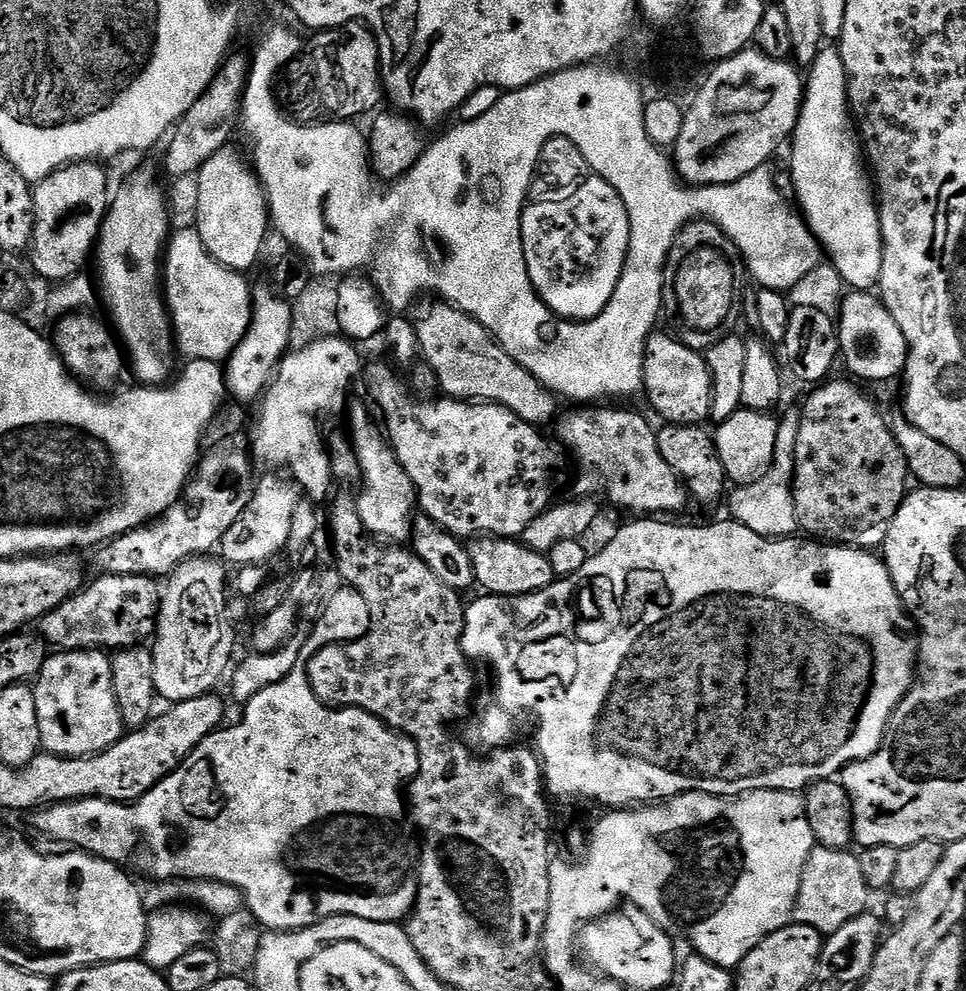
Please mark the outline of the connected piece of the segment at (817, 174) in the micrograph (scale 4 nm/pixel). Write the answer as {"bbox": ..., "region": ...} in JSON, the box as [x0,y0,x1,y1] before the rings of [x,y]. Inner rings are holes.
{"bbox":[790,47,882,290],"region":[[[839,47],[821,48],[806,72],[804,103],[800,106],[800,117],[796,130],[790,137],[792,144],[792,184],[796,187],[796,200],[805,224],[815,234],[827,259],[849,289],[872,290],[879,285],[882,270],[882,230],[880,210],[876,202],[874,181],[862,155],[862,145],[854,127],[852,113],[848,106],[848,79]]]}

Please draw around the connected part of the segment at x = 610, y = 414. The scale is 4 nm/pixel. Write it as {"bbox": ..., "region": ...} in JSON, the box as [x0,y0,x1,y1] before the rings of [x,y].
{"bbox":[555,406,690,514],"region":[[[580,406],[577,412],[568,412],[555,421],[555,439],[569,453],[576,455],[580,463],[580,484],[588,488],[596,479],[604,487],[608,500],[612,504],[621,504],[624,508],[636,512],[632,514],[664,514],[660,512],[680,512],[690,504],[688,489],[684,481],[666,466],[666,458],[662,458],[662,450],[658,450],[657,429],[644,416],[636,412],[627,412],[624,408],[604,408],[608,406]]]}

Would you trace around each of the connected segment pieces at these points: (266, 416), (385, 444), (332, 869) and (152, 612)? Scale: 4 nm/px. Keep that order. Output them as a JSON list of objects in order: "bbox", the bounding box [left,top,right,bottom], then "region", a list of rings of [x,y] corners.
[{"bbox":[250,334,362,502],"region":[[[339,334],[335,336],[322,337],[320,340],[314,342],[313,345],[310,345],[306,350],[298,350],[297,352],[289,351],[288,355],[280,361],[280,366],[276,369],[275,377],[268,391],[264,393],[262,399],[259,401],[258,407],[260,407],[260,413],[258,413],[256,416],[256,429],[254,429],[253,432],[250,432],[251,455],[255,457],[259,463],[261,460],[261,462],[264,464],[273,464],[273,466],[276,467],[273,469],[276,470],[284,470],[280,468],[288,467],[289,470],[292,471],[292,473],[290,473],[291,479],[295,481],[295,483],[299,485],[299,487],[303,489],[303,491],[307,493],[311,499],[317,502],[323,502],[323,500],[327,498],[328,491],[331,490],[332,486],[334,487],[334,479],[331,472],[330,458],[328,457],[328,452],[325,448],[325,441],[322,439],[322,434],[320,438],[320,432],[318,429],[316,429],[315,422],[312,421],[308,416],[324,416],[327,414],[327,412],[341,411],[340,413],[343,413],[345,411],[346,403],[344,404],[344,391],[346,391],[347,388],[351,386],[352,379],[354,379],[355,376],[359,374],[359,372],[361,375],[362,372],[362,364],[360,368],[360,356],[358,353],[356,353],[356,348],[357,345],[353,343],[352,340]]]},{"bbox":[346,404,418,546],"region":[[[356,404],[353,408],[351,405],[346,412],[348,424],[352,427],[350,441],[364,479],[362,491],[359,493],[361,496],[358,496],[358,511],[369,537],[404,546],[411,541],[412,522],[418,515],[416,487],[414,482],[410,482],[410,474],[402,470],[402,462],[398,462],[398,454],[392,449],[392,442],[385,429],[378,420],[376,425],[376,420],[372,417],[373,409],[365,404]]]},{"bbox":[31,666,420,932],"region":[[[298,666],[286,678],[282,678],[282,682],[271,684],[269,688],[264,688],[260,692],[255,692],[253,696],[243,705],[244,717],[241,718],[240,724],[229,723],[227,726],[221,727],[219,730],[210,733],[207,738],[201,742],[192,753],[184,759],[184,761],[169,774],[165,780],[158,782],[158,786],[154,786],[141,800],[134,800],[127,804],[120,804],[117,800],[99,800],[96,796],[91,796],[85,800],[67,800],[64,804],[53,804],[45,806],[31,817],[32,824],[44,836],[49,836],[52,840],[61,840],[61,845],[71,846],[73,849],[84,852],[91,852],[93,856],[101,856],[104,860],[113,862],[124,862],[127,856],[132,856],[136,852],[136,847],[140,843],[144,843],[144,848],[148,853],[144,856],[144,868],[157,881],[165,880],[217,880],[223,884],[234,886],[244,895],[244,903],[247,911],[254,914],[254,918],[260,923],[261,929],[271,930],[274,932],[293,932],[299,928],[306,926],[314,926],[318,920],[325,920],[331,916],[353,916],[354,918],[370,918],[370,922],[390,922],[395,924],[403,921],[405,917],[411,913],[412,908],[416,905],[416,885],[414,883],[414,860],[408,857],[408,848],[404,844],[400,844],[400,815],[406,812],[406,785],[411,782],[415,776],[420,773],[420,745],[404,733],[396,731],[391,725],[385,724],[374,714],[364,712],[360,708],[338,708],[329,706],[318,698],[318,694],[312,689],[312,683],[308,677],[307,667]]]},{"bbox":[39,574,162,650],"region":[[[107,574],[97,577],[92,585],[81,587],[75,596],[40,617],[39,635],[45,645],[56,650],[119,650],[137,647],[155,633],[162,588],[153,577]]]}]

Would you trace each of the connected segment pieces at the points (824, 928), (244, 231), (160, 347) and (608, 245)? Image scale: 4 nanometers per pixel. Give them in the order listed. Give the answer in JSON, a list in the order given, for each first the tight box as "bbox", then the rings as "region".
[{"bbox":[795,847,870,934],"region":[[[815,847],[806,858],[806,866],[802,870],[801,886],[796,900],[795,923],[805,924],[822,934],[836,932],[850,918],[865,915],[870,889],[858,863],[855,851],[843,848]]]},{"bbox":[194,146,270,274],"region":[[[229,146],[218,150],[200,167],[194,177],[196,183],[196,221],[194,227],[202,238],[206,250],[222,266],[232,272],[248,274],[260,260],[264,239],[270,232],[268,193],[253,165],[244,161],[240,152]]]},{"bbox":[94,168,174,386],"region":[[[140,168],[117,192],[115,189],[108,206],[108,215],[104,217],[104,225],[100,227],[100,238],[94,249],[97,276],[95,279],[98,281],[99,299],[102,304],[104,300],[105,306],[108,307],[108,312],[116,323],[115,331],[126,349],[130,368],[136,371],[136,376],[140,379],[137,381],[144,386],[163,385],[173,375],[171,356],[172,348],[174,352],[174,328],[170,323],[170,312],[166,307],[165,297],[162,295],[162,257],[173,231],[171,228],[168,196],[164,193],[163,186],[152,177],[150,169]]]},{"bbox":[520,176,629,322],"region":[[[597,176],[586,178],[569,198],[560,202],[529,203],[520,216],[520,238],[527,273],[540,300],[557,317],[583,322],[605,309],[617,289],[629,250],[629,214],[621,196],[608,182]]]}]

